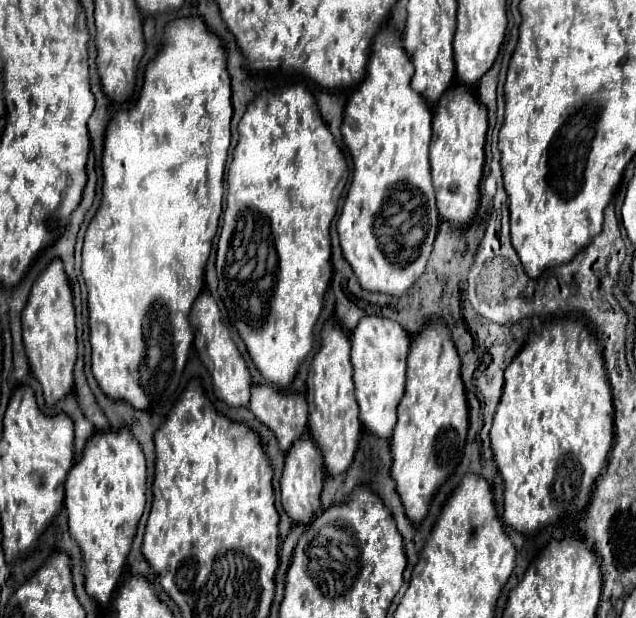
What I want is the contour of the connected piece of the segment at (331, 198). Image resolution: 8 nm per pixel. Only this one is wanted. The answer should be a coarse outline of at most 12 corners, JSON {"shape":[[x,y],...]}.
{"shape":[[303,86],[239,122],[217,290],[261,376],[313,348],[343,152]]}

